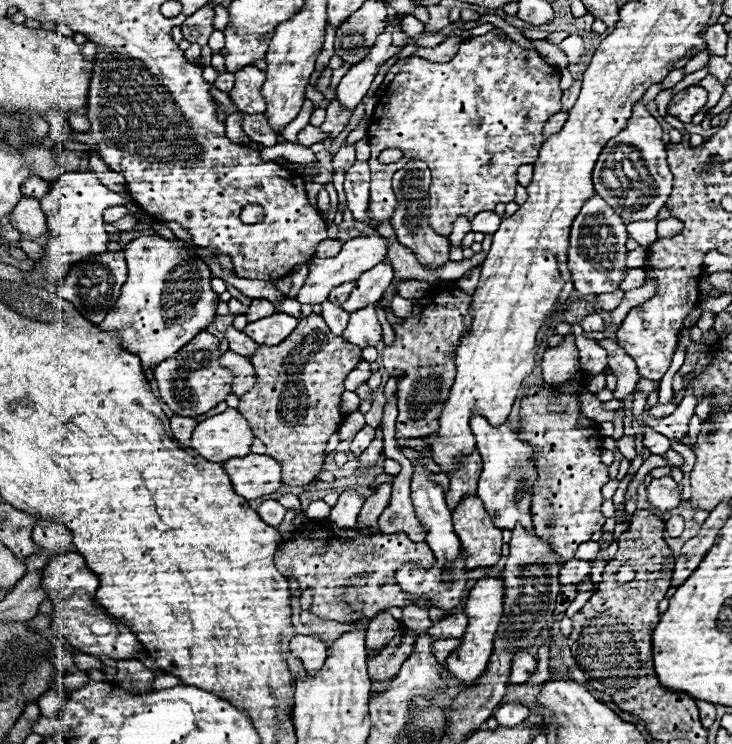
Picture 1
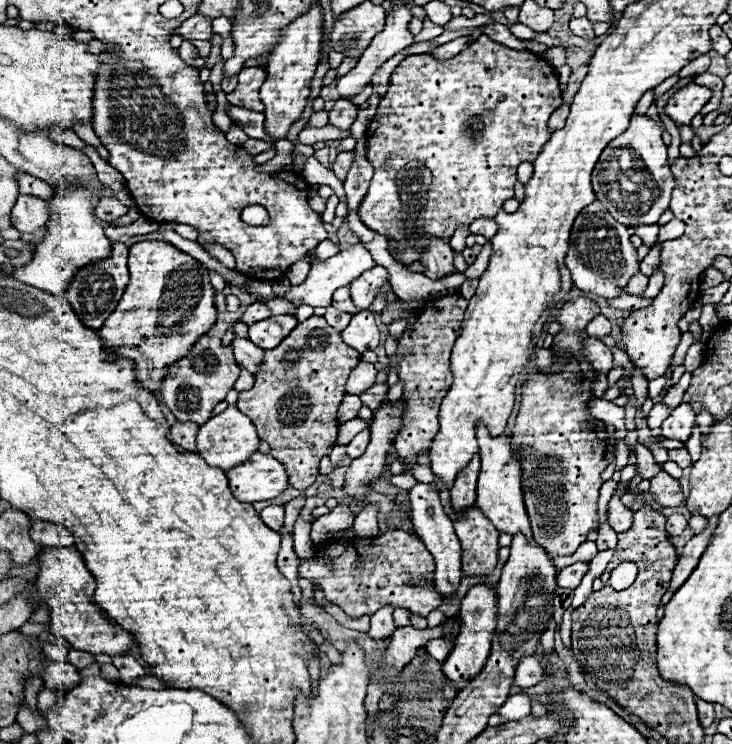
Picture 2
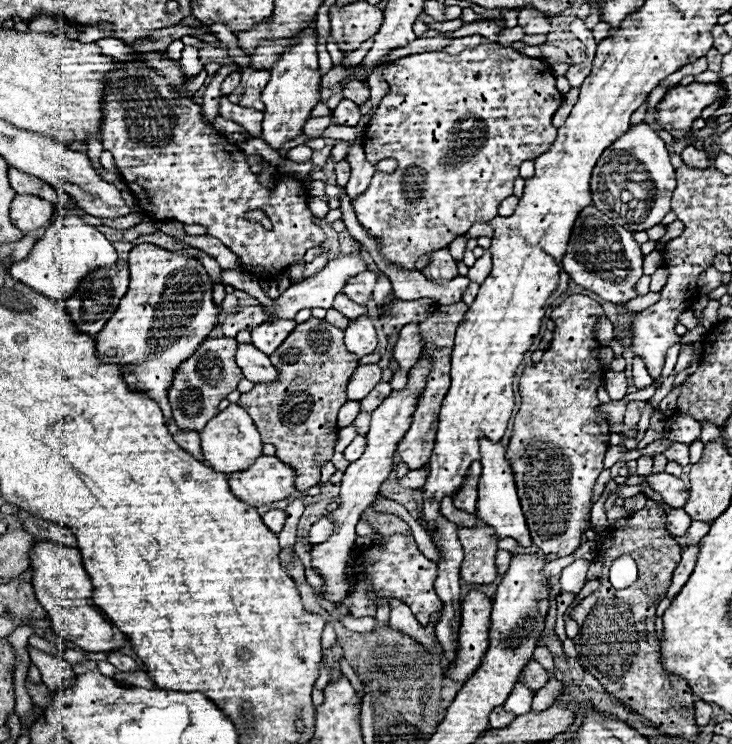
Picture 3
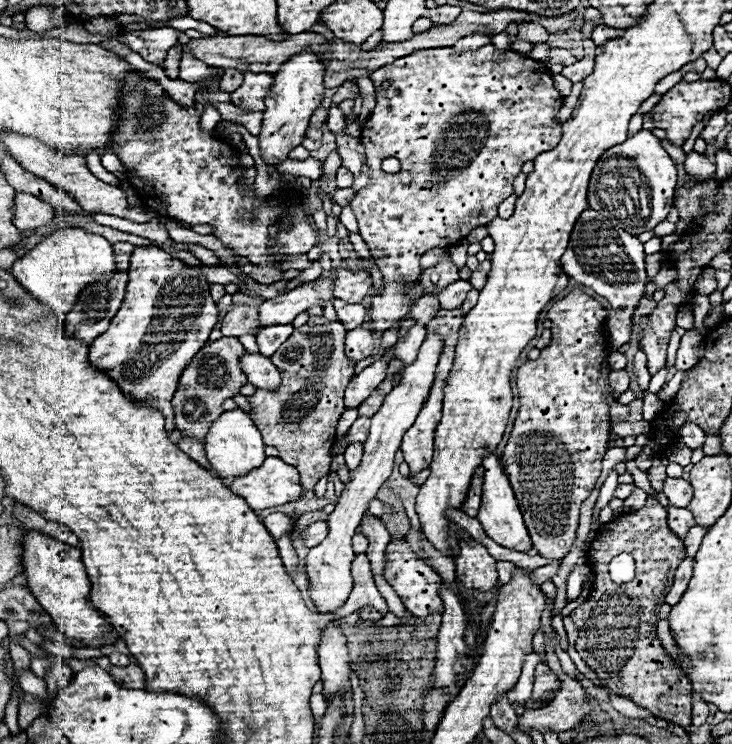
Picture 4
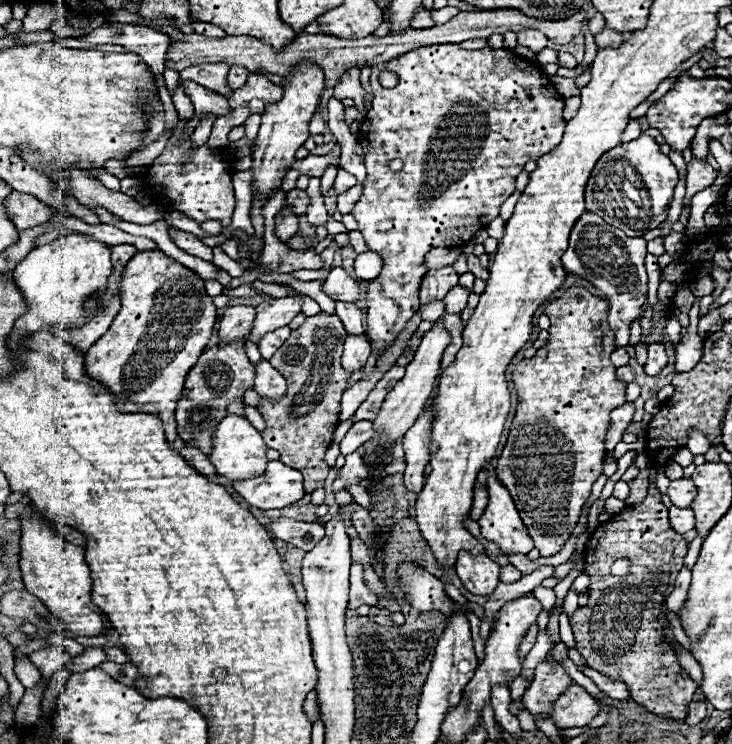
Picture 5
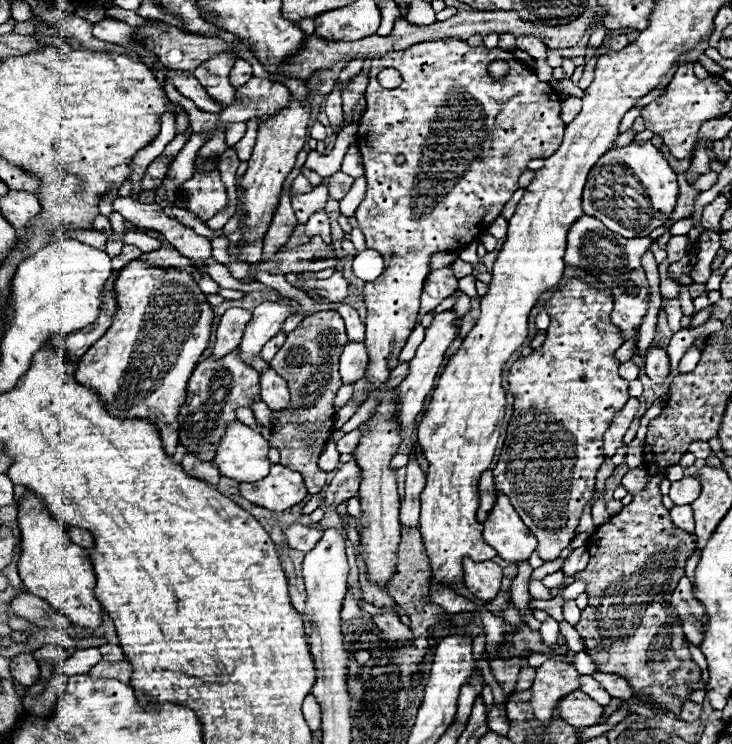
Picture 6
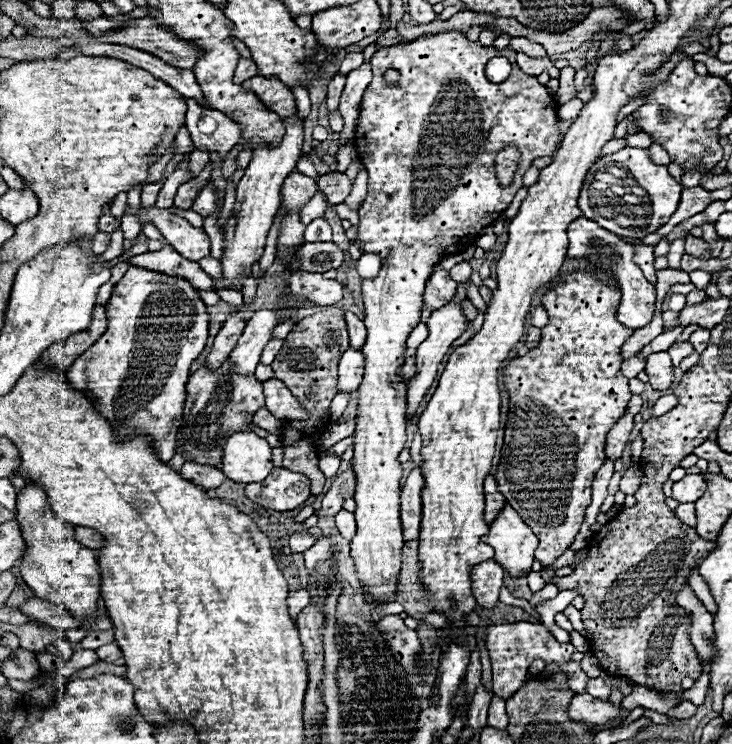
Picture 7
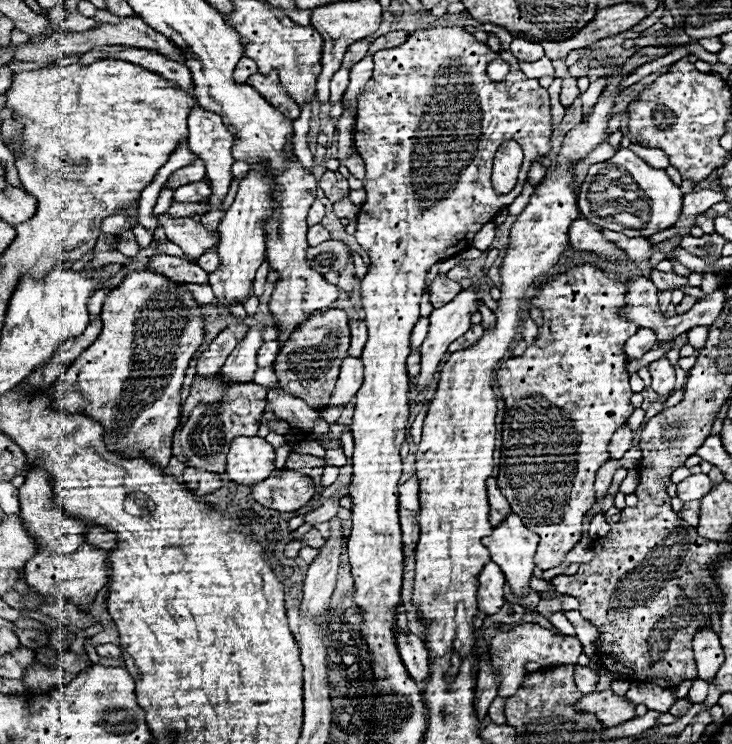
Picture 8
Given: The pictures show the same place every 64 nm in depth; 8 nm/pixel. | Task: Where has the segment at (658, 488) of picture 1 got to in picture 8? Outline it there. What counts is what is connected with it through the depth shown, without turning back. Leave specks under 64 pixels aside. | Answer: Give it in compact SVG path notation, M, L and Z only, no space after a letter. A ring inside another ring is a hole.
M692 474L688 476L686 480L682 480L676 488L676 496L682 500L682 502L690 502L690 500L698 500L702 498L702 494L706 494L706 490L710 490L712 482L706 474Z

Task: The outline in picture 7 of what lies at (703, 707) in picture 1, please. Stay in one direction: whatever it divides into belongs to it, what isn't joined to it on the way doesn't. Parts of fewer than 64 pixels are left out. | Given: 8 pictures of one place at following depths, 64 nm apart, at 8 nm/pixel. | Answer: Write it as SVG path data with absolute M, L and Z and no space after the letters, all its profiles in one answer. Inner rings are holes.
M682 700L678 706L672 708L672 716L678 718L678 720L686 720L686 718L692 718L696 714L696 710L698 710L698 706L694 706L692 702Z

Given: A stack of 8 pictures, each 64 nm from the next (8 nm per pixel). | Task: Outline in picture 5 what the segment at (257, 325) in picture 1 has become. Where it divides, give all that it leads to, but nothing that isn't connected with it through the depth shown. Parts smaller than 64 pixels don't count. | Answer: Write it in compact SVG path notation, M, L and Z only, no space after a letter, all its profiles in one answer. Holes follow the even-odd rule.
M282 326L282 328L276 328L276 330L268 332L268 334L264 334L262 340L258 342L258 348L260 348L262 358L270 360L274 356L274 352L278 350L278 346L282 346L282 342L286 342L286 338L290 336L290 332L292 330L288 326Z

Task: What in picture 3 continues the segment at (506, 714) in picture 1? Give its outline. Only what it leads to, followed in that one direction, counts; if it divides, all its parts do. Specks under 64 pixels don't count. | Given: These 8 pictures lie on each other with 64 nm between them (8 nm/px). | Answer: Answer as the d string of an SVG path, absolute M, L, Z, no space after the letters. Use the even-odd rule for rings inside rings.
M520 682L520 684L514 686L514 690L510 692L508 700L504 702L504 710L510 712L510 714L514 714L514 716L522 716L522 714L526 714L530 710L532 696L534 696L532 690L526 688L526 686L522 686L522 682Z

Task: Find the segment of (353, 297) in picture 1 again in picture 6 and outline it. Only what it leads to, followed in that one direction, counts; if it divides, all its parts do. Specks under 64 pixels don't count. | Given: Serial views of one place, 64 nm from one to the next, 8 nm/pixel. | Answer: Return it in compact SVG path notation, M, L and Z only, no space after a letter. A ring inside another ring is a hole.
M334 271L328 279L303 279L298 275L297 288L303 288L306 293L310 290L318 292L320 296L328 298L330 302L342 302L348 296L348 280L342 276L342 272Z

